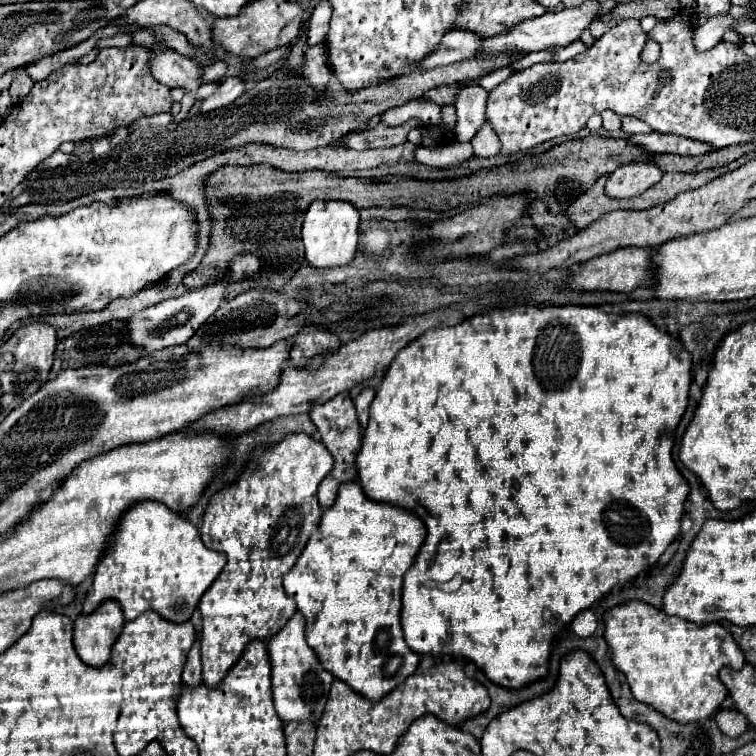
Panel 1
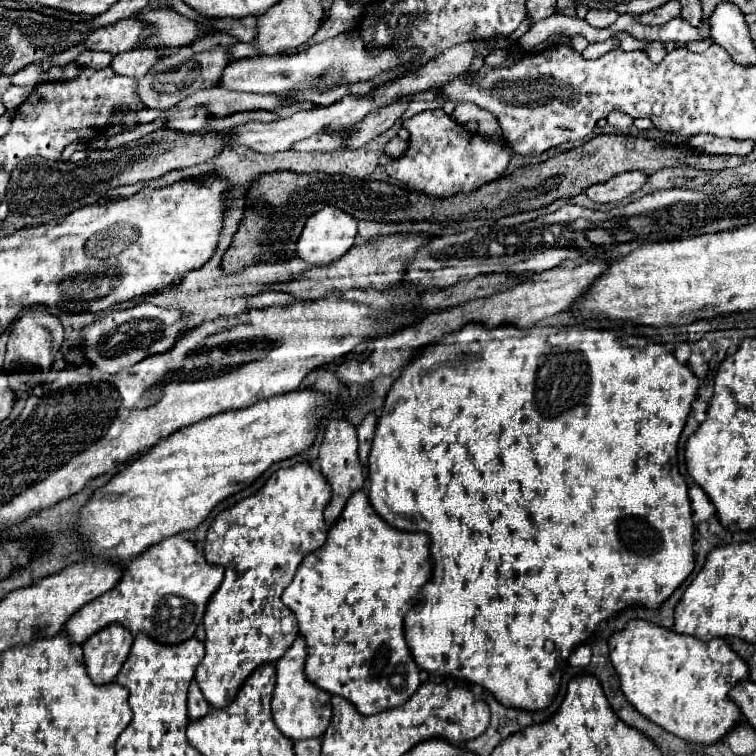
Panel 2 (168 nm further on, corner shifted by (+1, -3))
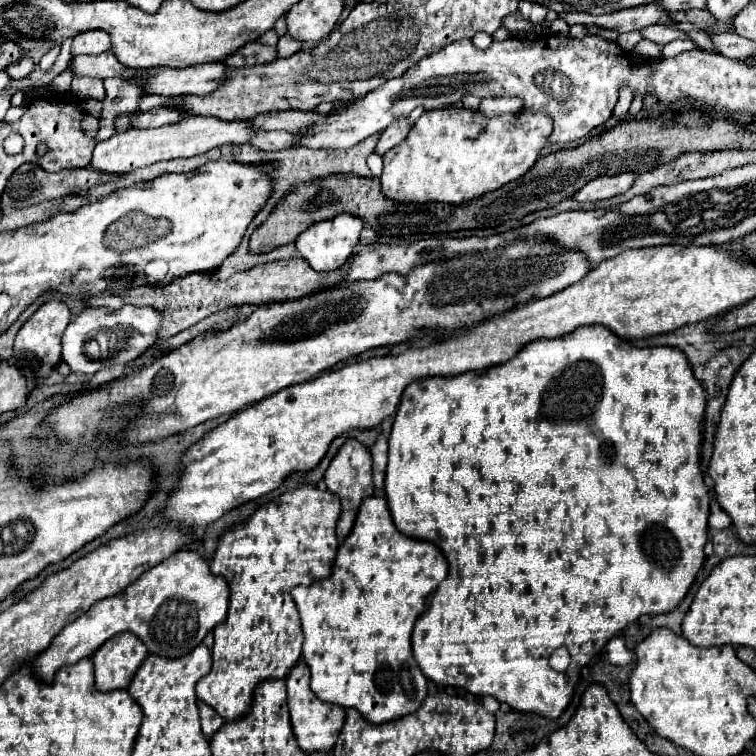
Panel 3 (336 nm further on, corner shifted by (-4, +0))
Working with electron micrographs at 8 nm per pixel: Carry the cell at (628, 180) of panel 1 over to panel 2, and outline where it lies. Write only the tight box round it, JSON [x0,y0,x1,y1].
[586,172,648,204]

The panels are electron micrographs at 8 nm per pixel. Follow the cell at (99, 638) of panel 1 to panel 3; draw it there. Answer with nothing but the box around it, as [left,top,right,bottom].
[91,633,147,691]

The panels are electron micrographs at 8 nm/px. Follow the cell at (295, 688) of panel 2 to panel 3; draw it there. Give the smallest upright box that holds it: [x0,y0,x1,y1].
[287,659,345,753]

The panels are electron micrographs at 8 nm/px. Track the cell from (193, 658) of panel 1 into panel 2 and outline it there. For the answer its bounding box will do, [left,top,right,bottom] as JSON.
[188,680,210,720]

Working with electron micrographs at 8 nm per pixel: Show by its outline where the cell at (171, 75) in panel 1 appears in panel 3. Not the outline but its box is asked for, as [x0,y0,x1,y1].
[73,51,127,77]

